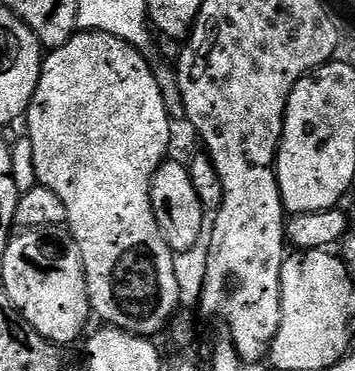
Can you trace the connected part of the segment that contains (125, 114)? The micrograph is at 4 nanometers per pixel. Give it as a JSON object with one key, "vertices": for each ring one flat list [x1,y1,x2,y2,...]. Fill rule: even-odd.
{"vertices":[[81,30,79,33,73,35,70,41,66,41,66,45,49,50,46,58,43,60,40,68,40,80,36,86,36,92,32,98,32,104,28,107,26,112,26,120,28,119,28,131,26,131,26,138,31,141,32,148,34,149,34,173,36,174,36,181,39,186,45,187,52,193,56,193,61,198,62,204,66,207,66,227,70,232,72,239,78,245,80,256,82,257,82,265,84,266,84,276,86,277,86,285,88,286,88,300,92,306,92,314,98,320,101,319,101,324,109,327,117,327,120,331,125,331,131,335,142,335,145,337,156,337,160,330,167,328,171,324,174,316,177,314,176,306,180,303,180,279,176,276,176,259,177,256,168,248,166,241,162,237,162,229,158,229,158,221,154,217,154,209,152,208,152,178,154,173,165,163,169,158,168,146,172,143,172,127,174,127,173,120,168,117,168,110,164,104,162,97,162,89,156,80,156,71,147,63,145,52,140,51,136,47,131,47,126,41,122,41,118,37,110,37,110,33,102,33,101,31,85,31]]}

